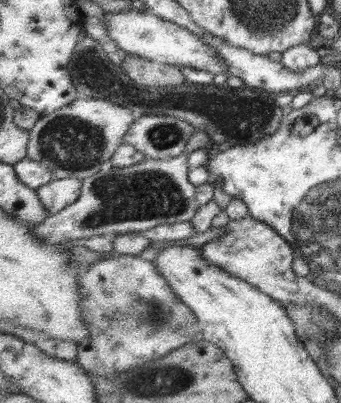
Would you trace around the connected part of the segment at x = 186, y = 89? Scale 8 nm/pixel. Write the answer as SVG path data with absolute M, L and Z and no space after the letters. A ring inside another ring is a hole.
M88 35L78 42L68 63L68 71L77 89L77 99L84 97L114 102L128 108L136 118L166 115L185 119L198 130L205 131L218 144L227 141L231 146L246 145L274 135L285 117L282 107L276 105L274 93L246 85L229 88L226 85L200 85L186 81L182 85L158 87L136 83L107 53L103 42Z

